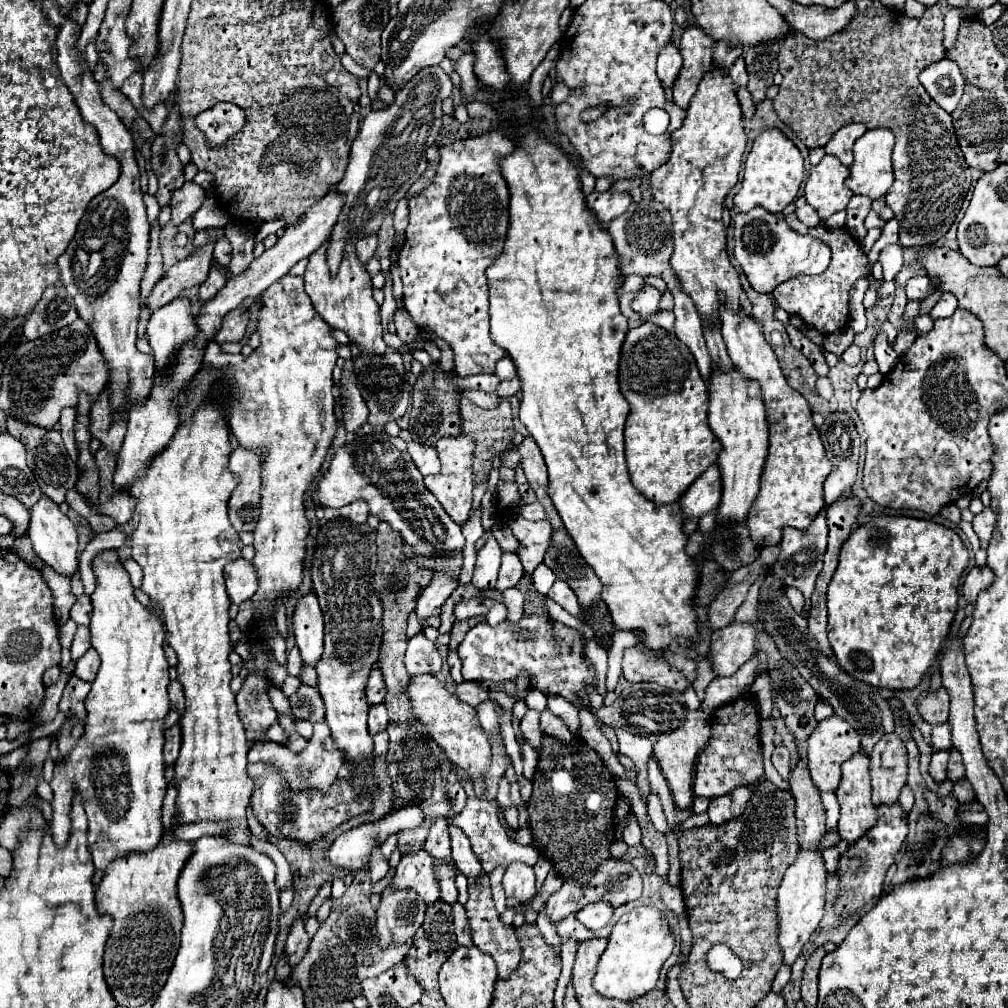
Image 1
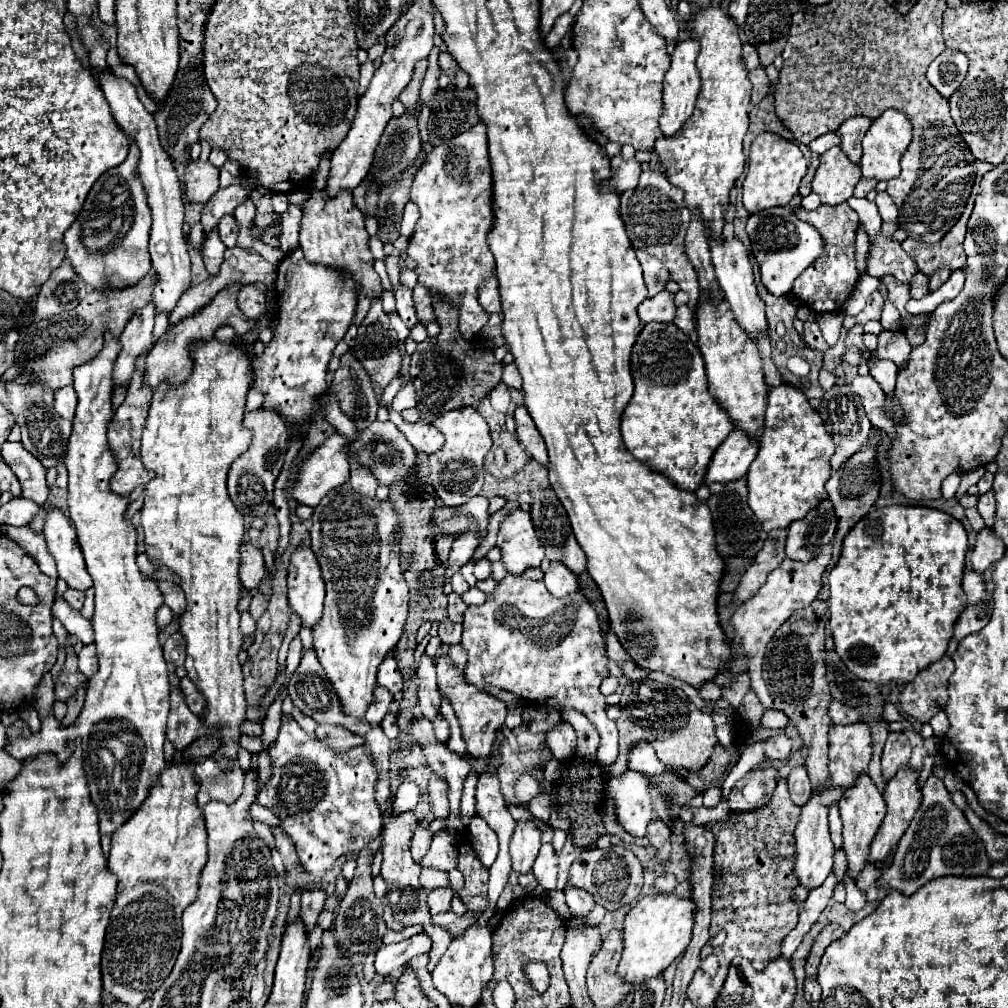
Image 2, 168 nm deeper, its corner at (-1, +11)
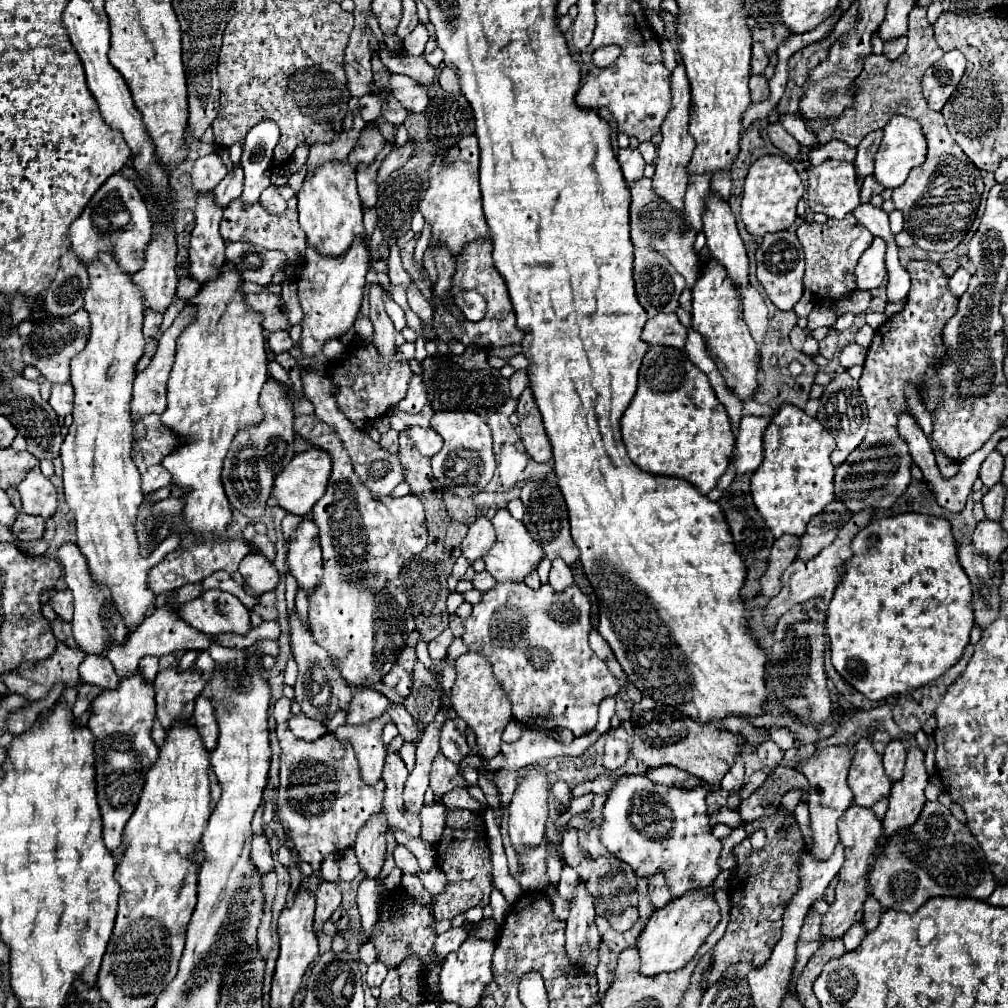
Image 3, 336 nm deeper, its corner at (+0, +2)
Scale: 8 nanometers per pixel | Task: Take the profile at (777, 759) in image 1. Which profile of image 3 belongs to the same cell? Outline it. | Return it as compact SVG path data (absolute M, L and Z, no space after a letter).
M771 740L763 742L763 744L757 748L757 756L759 756L759 760L763 762L763 766L769 768L769 770L777 768L779 762L783 760L783 752L781 752L779 746L777 746L775 742L771 742Z

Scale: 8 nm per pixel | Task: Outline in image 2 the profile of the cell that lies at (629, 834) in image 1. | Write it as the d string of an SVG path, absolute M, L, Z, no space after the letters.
M628 769L624 775L612 777L606 795L616 803L620 825L634 837L646 835L646 825L654 815L658 815L666 825L672 821L664 797L658 795L658 789L638 771Z

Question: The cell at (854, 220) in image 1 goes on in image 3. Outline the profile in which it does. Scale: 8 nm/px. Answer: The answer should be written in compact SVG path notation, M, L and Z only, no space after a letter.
M867 176L863 182L863 190L861 190L861 202L869 202L871 196L881 194L885 188L875 180L875 176Z

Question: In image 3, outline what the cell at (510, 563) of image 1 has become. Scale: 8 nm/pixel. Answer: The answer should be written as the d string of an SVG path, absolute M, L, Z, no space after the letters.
M479 572L479 574L475 574L475 578L473 578L473 588L479 590L479 592L487 592L487 590L491 590L495 584L497 584L497 582L495 582L495 578L493 578L489 572Z

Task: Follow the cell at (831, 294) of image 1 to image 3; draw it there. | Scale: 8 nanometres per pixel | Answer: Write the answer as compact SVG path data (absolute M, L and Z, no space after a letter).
M847 214L843 220L827 220L825 224L803 222L797 228L797 238L805 250L805 290L815 294L821 300L839 300L845 294L855 290L853 270L861 254L873 242L873 236L865 226L857 222L853 214Z

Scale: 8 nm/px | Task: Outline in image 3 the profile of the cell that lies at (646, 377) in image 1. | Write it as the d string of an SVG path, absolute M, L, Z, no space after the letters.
M649 348L639 370L637 394L621 418L621 434L629 458L643 472L683 478L709 494L729 466L735 436L707 376L687 360L687 354L677 348Z

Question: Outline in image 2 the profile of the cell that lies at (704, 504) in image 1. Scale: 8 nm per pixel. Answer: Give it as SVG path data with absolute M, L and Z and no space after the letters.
M734 429L728 435L728 439L716 449L704 475L704 485L728 483L744 477L756 453L758 453L758 439L752 441L740 429Z

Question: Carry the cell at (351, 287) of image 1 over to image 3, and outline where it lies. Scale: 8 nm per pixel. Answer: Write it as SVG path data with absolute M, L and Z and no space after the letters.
M331 160L315 168L315 172L309 178L305 178L301 190L297 192L297 198L299 198L297 206L299 224L307 234L307 244L317 252L329 256L341 256L343 252L347 252L347 248L357 236L365 234L355 170L351 170L351 166L347 166L345 162Z

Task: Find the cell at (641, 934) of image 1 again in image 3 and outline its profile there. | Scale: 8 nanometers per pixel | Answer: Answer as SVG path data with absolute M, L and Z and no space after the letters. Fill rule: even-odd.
M691 890L679 900L673 900L665 908L657 910L651 916L647 928L637 938L637 950L641 956L641 974L657 976L687 966L697 954L697 950L703 946L707 936L711 934L711 930L715 930L719 920L721 920L719 906L713 894L705 890ZM711 920L713 920L713 928L711 928Z

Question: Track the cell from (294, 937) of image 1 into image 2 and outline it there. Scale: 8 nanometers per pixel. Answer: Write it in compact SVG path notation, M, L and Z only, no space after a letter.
M302 891L300 919L306 927L306 933L312 933L312 929L316 925L316 919L318 919L320 911L324 909L324 899L326 899L324 891Z

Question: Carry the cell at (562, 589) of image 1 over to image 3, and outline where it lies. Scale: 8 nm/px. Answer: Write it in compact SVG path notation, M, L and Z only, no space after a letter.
M561 558L553 560L551 574L549 574L549 584L551 584L557 592L561 592L561 590L565 590L567 586L571 586L571 584L573 584L571 568L569 568Z

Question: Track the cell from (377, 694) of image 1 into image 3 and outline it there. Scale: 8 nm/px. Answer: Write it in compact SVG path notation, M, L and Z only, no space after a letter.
M397 664L389 670L389 674L383 678L383 682L385 682L387 686L395 688L401 696L409 696L411 688L413 688L413 678L411 678L411 674L409 674L403 666L397 666Z

